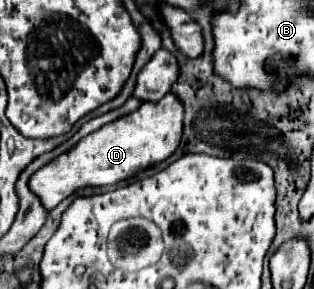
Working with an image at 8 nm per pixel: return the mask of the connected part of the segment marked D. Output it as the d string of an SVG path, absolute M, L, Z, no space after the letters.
M169 93L161 101L143 103L135 113L125 115L111 125L105 125L103 129L83 137L69 153L45 165L31 177L31 191L35 191L41 197L45 209L51 211L79 189L115 185L123 179L133 177L137 171L159 165L177 151L181 135L183 105L179 105L177 95Z

